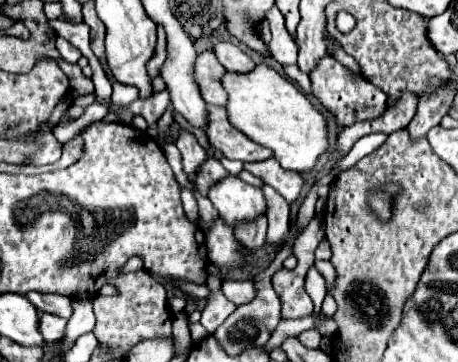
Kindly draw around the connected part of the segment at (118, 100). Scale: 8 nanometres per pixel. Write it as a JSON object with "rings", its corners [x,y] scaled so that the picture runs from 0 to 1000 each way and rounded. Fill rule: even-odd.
{"rings":[[[245,227],[245,243],[249,243],[245,282],[253,293],[279,293],[284,282],[306,271],[306,260],[301,260],[301,249],[293,249],[293,238],[266,238],[266,227]]]}

